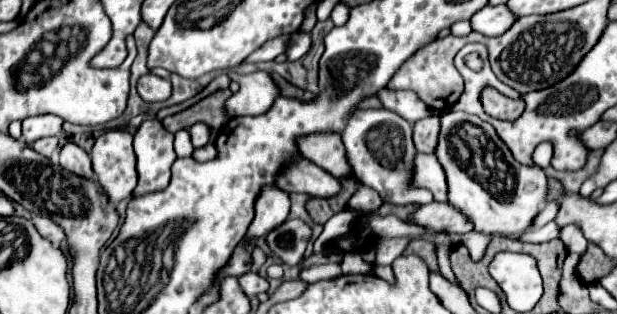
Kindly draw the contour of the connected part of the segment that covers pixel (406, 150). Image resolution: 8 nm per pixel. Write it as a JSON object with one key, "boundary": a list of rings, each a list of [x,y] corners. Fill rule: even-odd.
{"boundary":[[[359,109],[343,131],[341,139],[347,149],[347,157],[351,161],[355,177],[365,185],[375,189],[383,201],[395,205],[425,205],[433,201],[433,195],[427,189],[413,185],[415,173],[415,155],[417,149],[413,145],[413,127],[403,117],[391,113],[389,109]],[[399,129],[399,139],[397,139]]]}

